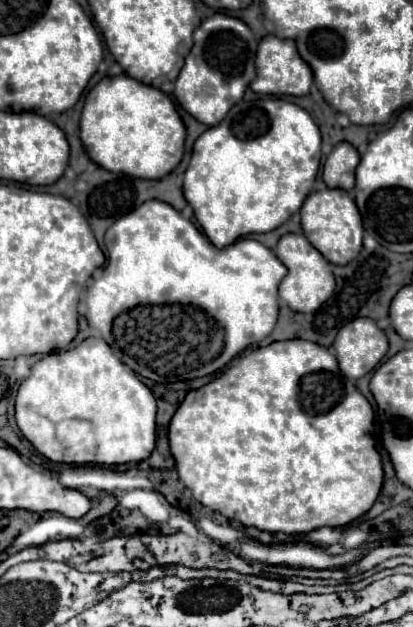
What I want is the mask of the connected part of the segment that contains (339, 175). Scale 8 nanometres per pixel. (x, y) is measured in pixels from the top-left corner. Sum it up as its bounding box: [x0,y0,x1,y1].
[323,142,359,190]

